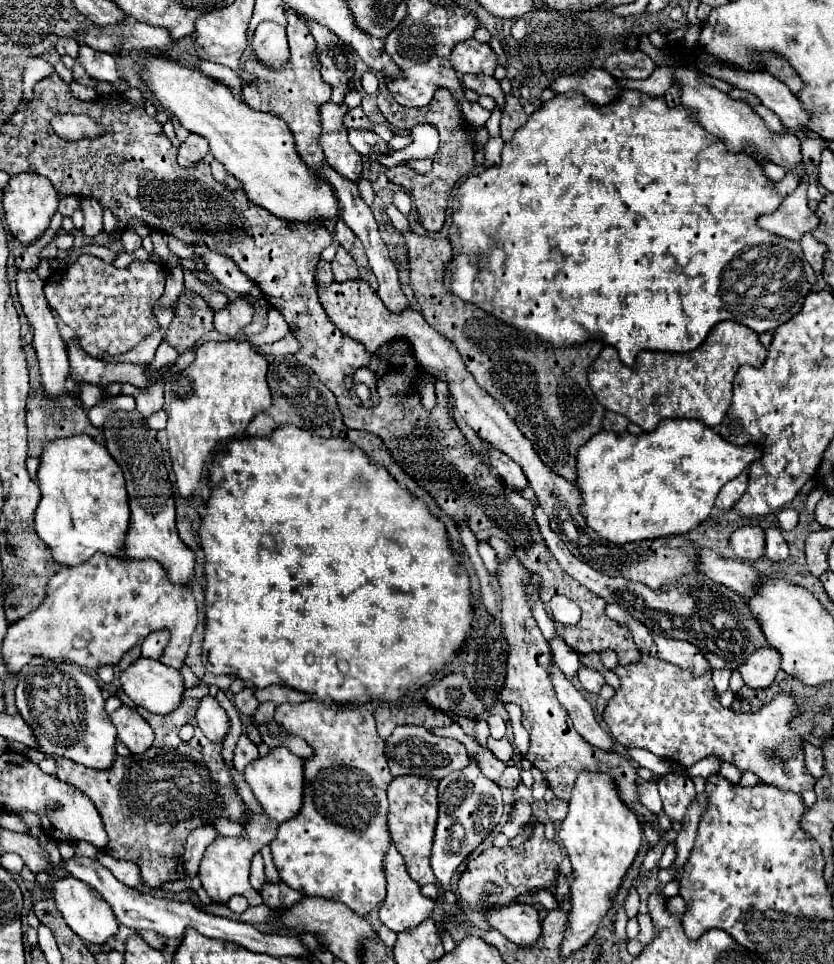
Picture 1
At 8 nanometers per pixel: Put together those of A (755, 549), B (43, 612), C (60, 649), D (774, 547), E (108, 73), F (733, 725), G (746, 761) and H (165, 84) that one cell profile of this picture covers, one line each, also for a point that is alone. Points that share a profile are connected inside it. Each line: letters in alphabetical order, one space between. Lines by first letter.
A
B C
D
E
F G
H

